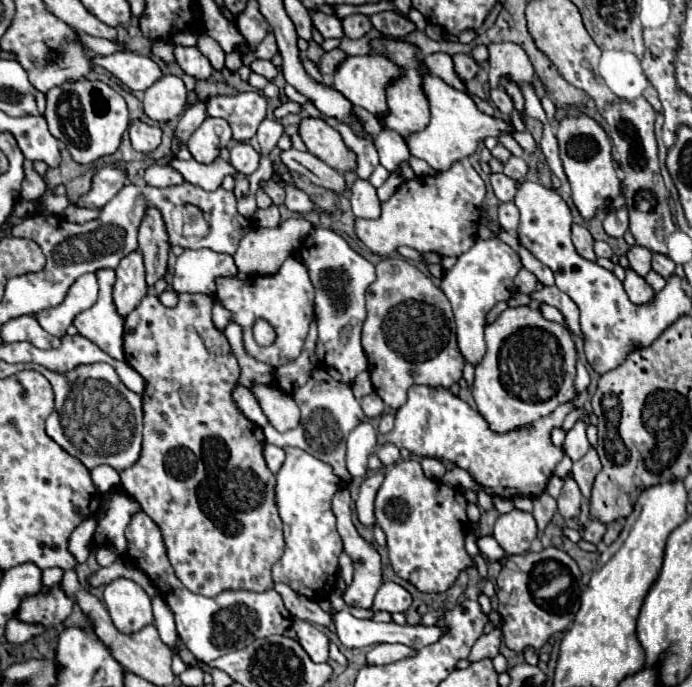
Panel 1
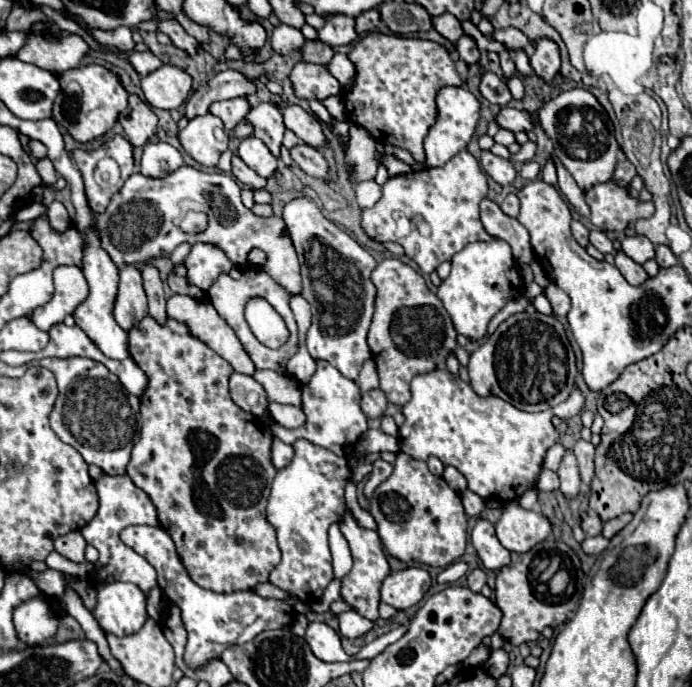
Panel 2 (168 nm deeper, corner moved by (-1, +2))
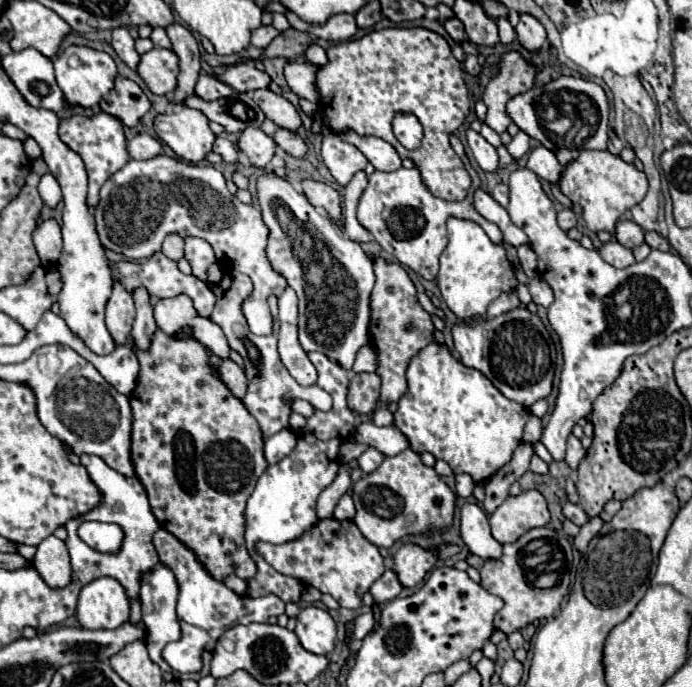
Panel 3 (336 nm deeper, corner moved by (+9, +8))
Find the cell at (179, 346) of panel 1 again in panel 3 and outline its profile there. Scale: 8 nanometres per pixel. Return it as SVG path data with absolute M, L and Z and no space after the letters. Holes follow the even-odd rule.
M157 330L147 350L137 348L133 336L127 338L127 344L141 364L137 388L129 396L133 417L131 460L139 482L147 490L157 522L177 540L187 544L215 580L223 582L231 574L245 580L253 578L257 566L245 546L245 506L259 476L267 468L263 434L257 420L221 382L219 372L209 362L207 348L199 340L175 338Z

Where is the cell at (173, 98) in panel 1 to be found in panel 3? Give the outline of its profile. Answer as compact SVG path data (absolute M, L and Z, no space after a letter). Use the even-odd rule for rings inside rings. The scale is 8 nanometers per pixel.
M153 48L145 56L141 56L137 64L137 74L143 78L147 88L157 96L169 96L177 86L179 58L173 50Z

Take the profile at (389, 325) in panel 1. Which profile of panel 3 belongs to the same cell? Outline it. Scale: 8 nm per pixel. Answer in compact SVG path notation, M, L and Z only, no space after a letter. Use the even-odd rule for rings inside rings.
M377 256L373 260L375 268L375 288L371 292L371 324L369 324L369 342L377 350L377 374L381 376L381 402L397 402L407 392L405 370L411 358L433 342L433 320L427 314L419 300L417 290L401 264L387 262ZM377 328L377 330L375 330Z

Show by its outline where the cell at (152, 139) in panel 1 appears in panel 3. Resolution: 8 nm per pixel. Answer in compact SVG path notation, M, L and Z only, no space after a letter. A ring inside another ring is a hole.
M119 76L115 78L115 88L101 100L99 106L103 112L119 118L123 126L133 128L149 112L151 102L135 82Z

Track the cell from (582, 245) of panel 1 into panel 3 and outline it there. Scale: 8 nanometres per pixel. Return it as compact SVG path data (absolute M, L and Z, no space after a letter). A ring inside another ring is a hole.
M561 210L559 214L557 214L557 220L559 220L559 226L561 226L561 230L571 230L571 228L575 228L575 224L577 224L577 216L571 212L571 210Z

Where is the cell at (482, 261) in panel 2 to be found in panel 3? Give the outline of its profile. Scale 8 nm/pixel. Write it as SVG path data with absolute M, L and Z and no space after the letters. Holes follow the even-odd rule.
M459 218L447 220L447 238L449 244L443 250L439 260L441 262L437 274L439 292L447 308L459 320L483 316L487 312L487 306L495 298L499 298L503 292L509 292L517 286L517 278L511 262L507 260L505 248L501 244L493 244L475 222L459 220Z

